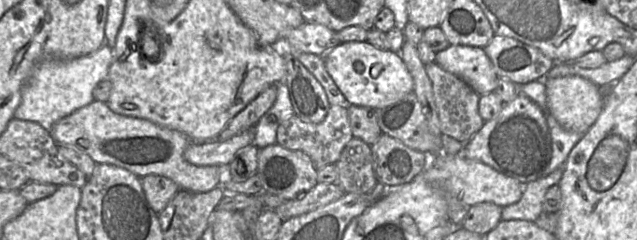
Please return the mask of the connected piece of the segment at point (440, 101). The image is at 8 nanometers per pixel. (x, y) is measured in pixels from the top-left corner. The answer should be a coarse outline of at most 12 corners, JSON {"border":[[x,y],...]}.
{"border":[[426,64],[441,132],[463,144],[485,122],[480,95]]}

